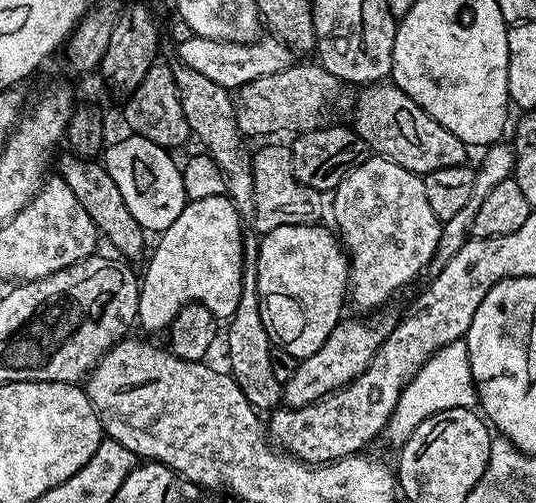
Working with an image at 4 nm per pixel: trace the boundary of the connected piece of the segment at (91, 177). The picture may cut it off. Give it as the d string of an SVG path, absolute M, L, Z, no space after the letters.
M63 153L58 156L57 171L63 176L65 185L69 185L69 189L73 189L73 194L76 195L77 201L81 201L85 213L89 213L96 232L102 238L104 235L120 251L120 253L118 252L120 256L128 255L128 257L123 256L128 260L137 258L143 251L145 232L143 227L133 219L133 214L129 213L125 199L104 164L95 159L82 159L79 155Z

